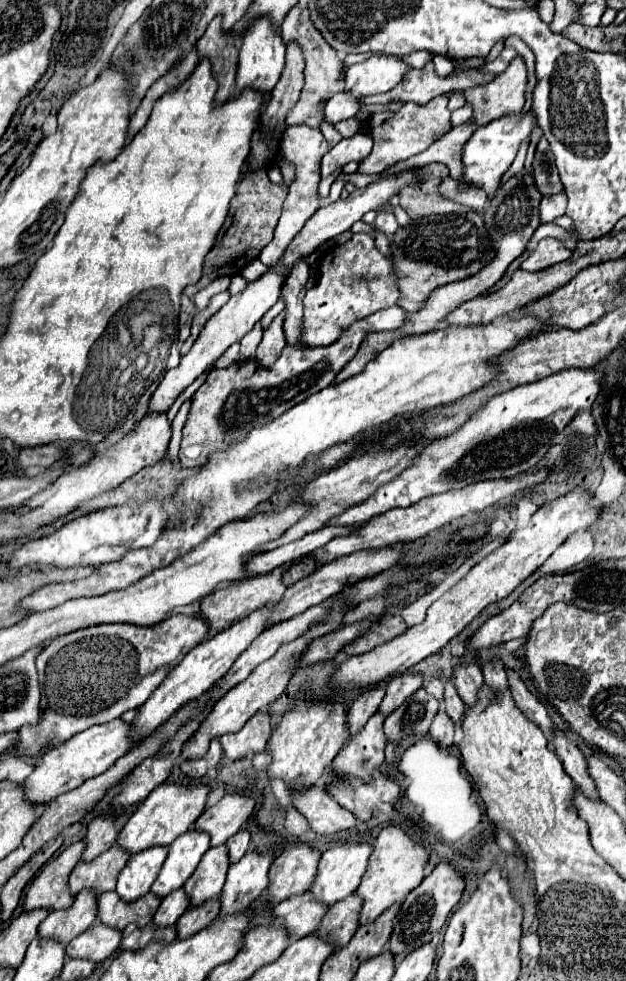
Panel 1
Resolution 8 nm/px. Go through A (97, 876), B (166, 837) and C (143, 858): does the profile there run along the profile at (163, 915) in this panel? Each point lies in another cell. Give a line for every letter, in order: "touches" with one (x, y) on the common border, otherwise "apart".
A: apart
B: apart
C: apart

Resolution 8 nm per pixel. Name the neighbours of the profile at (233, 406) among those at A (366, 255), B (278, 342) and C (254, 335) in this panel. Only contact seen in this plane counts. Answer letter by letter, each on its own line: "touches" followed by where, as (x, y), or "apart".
A: touches (349, 326)
B: touches (274, 361)
C: touches (247, 359)

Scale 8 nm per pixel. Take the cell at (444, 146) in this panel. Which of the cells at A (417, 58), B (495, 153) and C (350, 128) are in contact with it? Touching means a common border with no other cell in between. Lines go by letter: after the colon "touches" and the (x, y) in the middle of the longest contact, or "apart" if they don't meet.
A: apart
B: touches (461, 155)
C: touches (420, 152)

